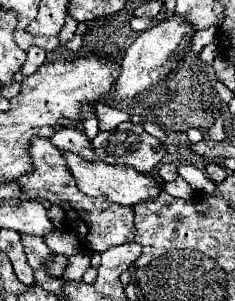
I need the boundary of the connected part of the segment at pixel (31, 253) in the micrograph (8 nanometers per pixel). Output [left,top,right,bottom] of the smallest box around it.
[21,234,55,270]

